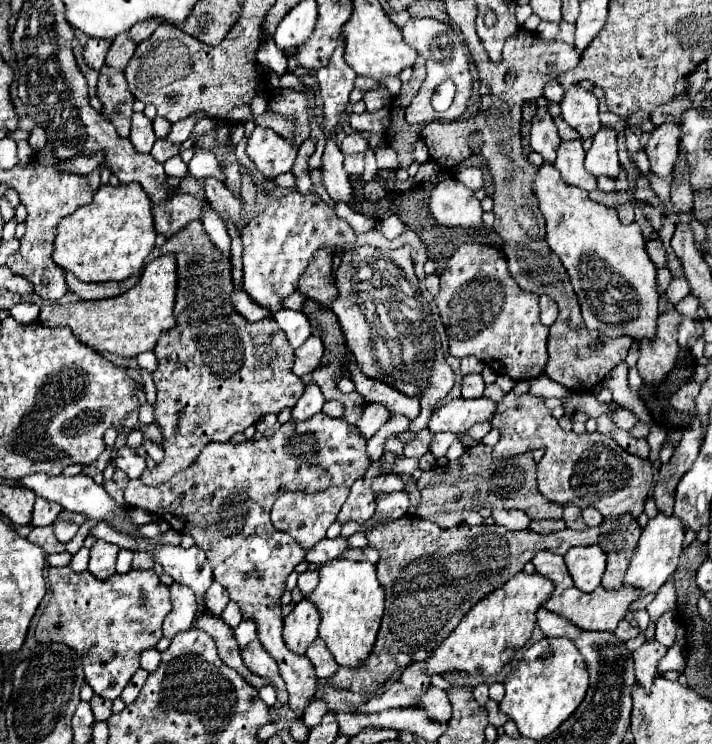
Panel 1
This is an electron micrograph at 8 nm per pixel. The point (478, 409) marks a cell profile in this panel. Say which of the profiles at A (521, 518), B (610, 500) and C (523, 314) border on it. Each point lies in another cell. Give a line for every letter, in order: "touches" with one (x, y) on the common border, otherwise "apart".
A: apart
B: touches (494, 413)
C: apart

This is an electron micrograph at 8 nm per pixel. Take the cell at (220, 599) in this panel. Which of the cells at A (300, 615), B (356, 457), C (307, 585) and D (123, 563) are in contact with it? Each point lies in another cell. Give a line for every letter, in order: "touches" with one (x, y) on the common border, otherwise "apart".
A: apart
B: touches (223, 587)
C: apart
D: apart

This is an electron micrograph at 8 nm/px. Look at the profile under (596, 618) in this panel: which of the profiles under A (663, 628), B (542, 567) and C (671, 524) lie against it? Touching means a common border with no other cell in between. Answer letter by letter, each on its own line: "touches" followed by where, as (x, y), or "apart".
A: apart
B: touches (563, 591)
C: touches (635, 587)

